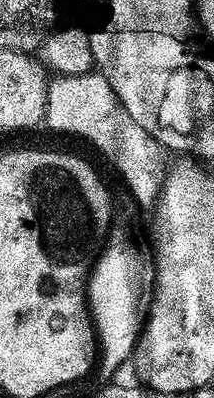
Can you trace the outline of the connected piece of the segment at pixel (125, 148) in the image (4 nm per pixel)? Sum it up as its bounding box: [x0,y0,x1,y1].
[43,71,167,206]

